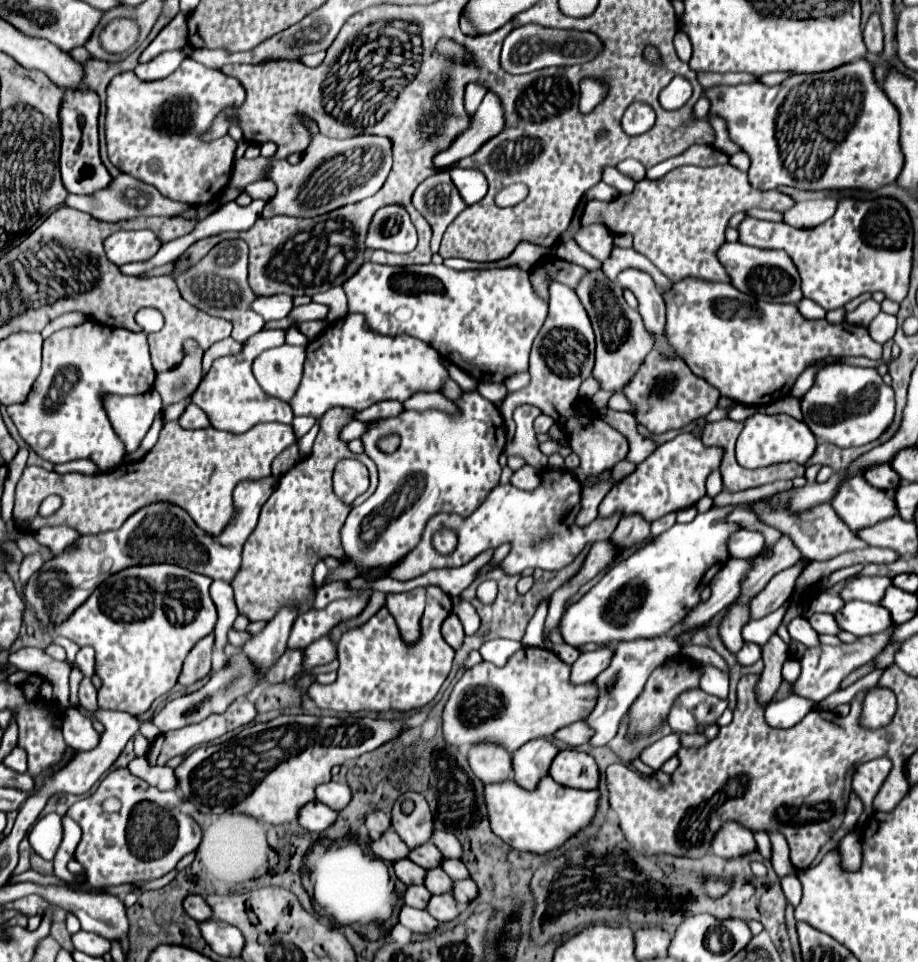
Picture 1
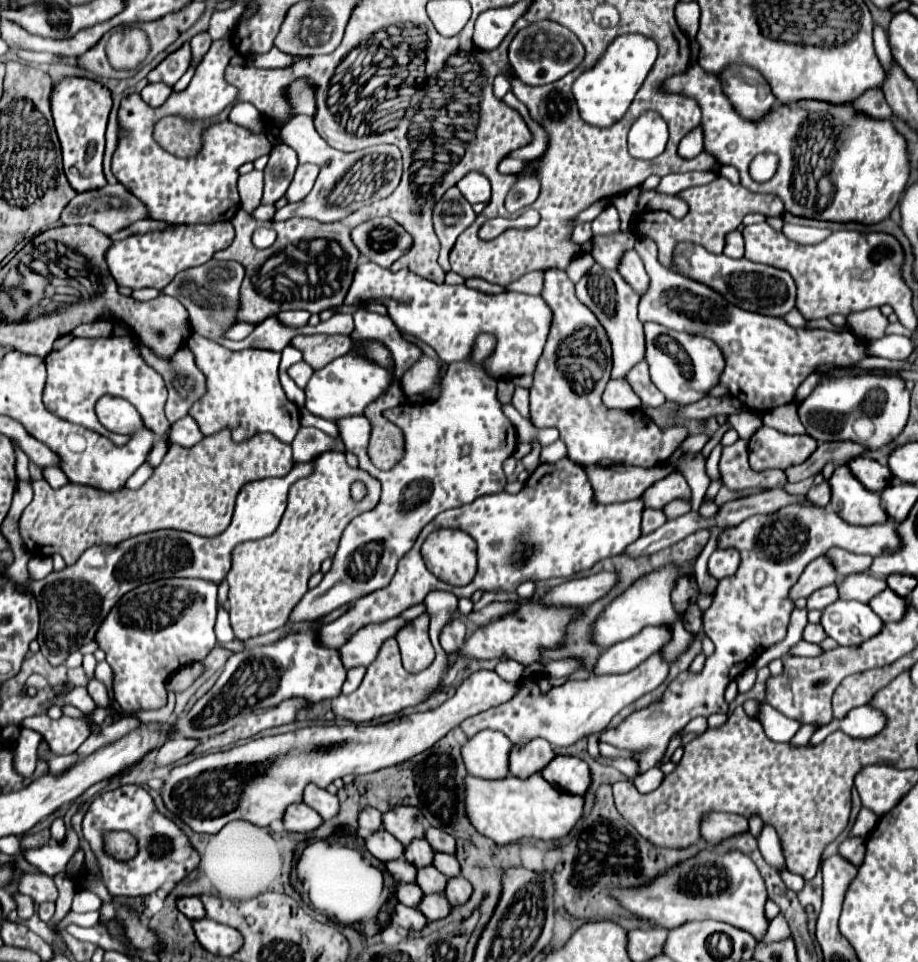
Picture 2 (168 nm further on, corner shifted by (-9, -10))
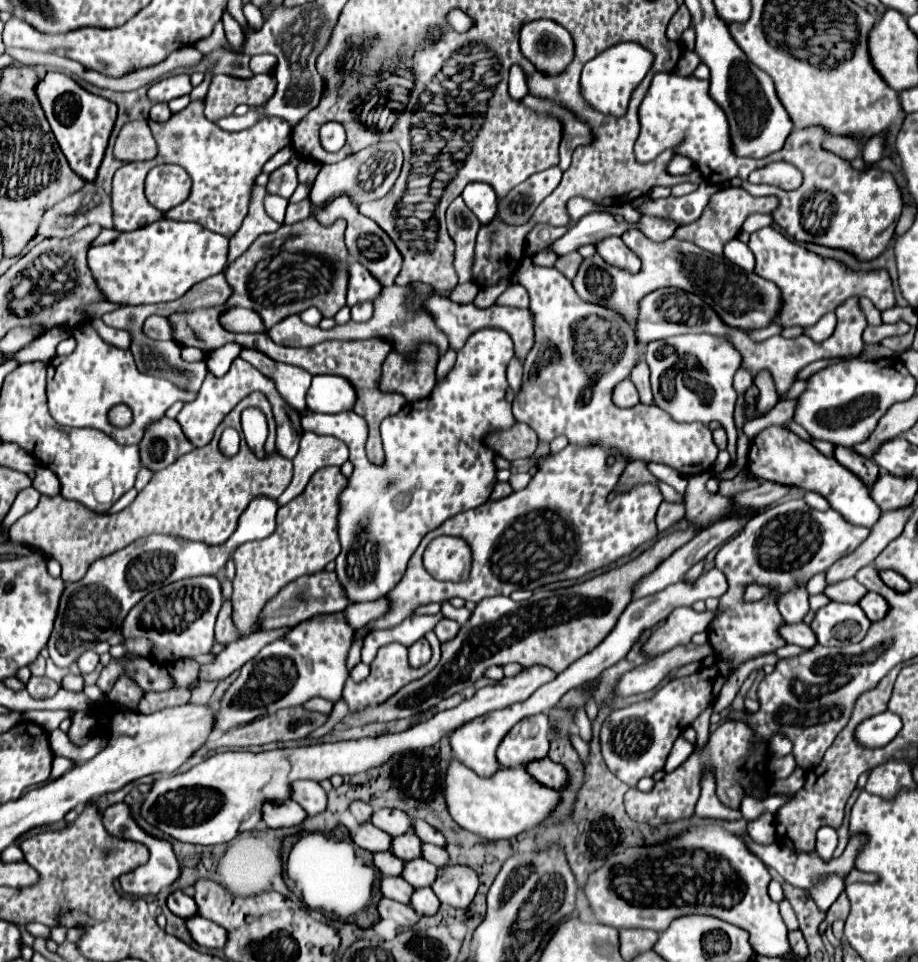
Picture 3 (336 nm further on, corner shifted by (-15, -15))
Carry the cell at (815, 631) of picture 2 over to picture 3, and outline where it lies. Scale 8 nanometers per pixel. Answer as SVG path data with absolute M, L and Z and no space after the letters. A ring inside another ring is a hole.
M782 623L778 627L778 631L780 631L780 637L786 643L792 643L792 645L798 645L798 647L804 647L804 649L810 649L810 647L816 645L816 637L812 635L812 629L804 623L794 623L794 625Z

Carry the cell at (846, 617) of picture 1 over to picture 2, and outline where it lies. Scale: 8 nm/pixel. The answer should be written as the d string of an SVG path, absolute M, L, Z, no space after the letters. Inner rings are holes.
M836 600L822 612L820 622L840 646L858 646L882 632L884 622L868 604Z

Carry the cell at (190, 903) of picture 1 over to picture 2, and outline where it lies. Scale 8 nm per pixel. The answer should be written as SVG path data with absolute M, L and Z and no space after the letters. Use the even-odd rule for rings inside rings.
M190 896L190 898L180 898L178 900L178 910L182 910L184 916L188 916L190 920L202 920L206 916L204 904L200 898Z

